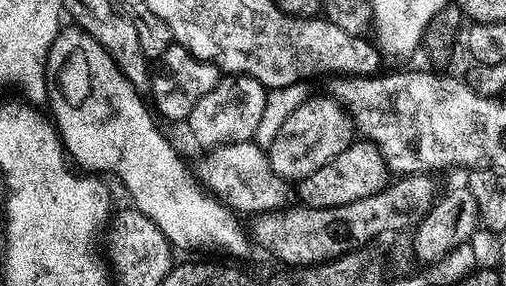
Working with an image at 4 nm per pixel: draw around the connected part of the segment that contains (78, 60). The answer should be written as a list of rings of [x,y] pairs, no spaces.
[[[79,28],[71,29],[61,29],[59,36],[48,50],[46,64],[48,81],[46,106],[47,109],[52,109],[50,118],[64,144],[67,157],[81,171],[95,172],[100,176],[117,174],[124,179],[128,194],[132,197],[131,205],[150,220],[154,220],[156,227],[168,237],[177,251],[225,250],[236,258],[246,257],[250,238],[242,222],[240,226],[241,219],[219,198],[207,193],[203,185],[194,179],[193,173],[191,176],[184,167],[183,160],[176,155],[175,148],[168,143],[167,136],[156,127],[157,119],[149,103],[147,101],[144,103],[140,99],[141,91],[132,86],[110,56],[110,52],[106,52],[106,48],[102,48],[102,44],[98,44],[98,40],[94,40],[94,36],[90,36],[86,31]]]

